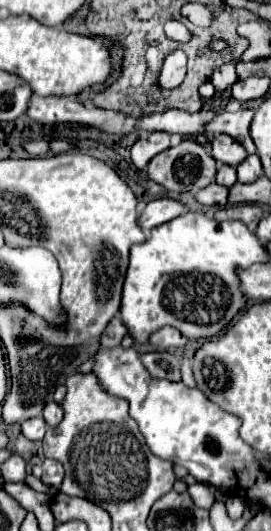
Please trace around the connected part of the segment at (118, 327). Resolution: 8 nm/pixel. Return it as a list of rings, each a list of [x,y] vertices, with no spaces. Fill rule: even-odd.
[[[114,317],[114,319],[108,323],[108,327],[104,329],[104,333],[102,333],[102,345],[104,345],[104,347],[118,347],[120,341],[122,341],[122,337],[124,337],[126,333],[128,333],[128,329],[126,329],[126,325],[122,323],[122,319]]]

